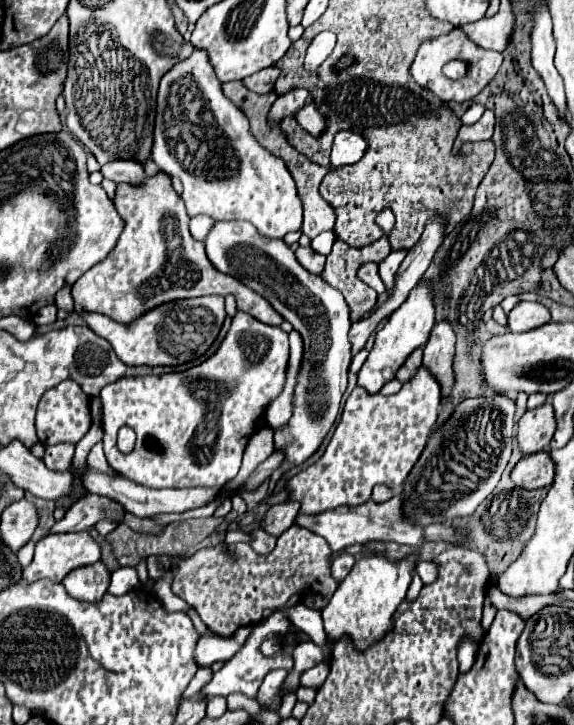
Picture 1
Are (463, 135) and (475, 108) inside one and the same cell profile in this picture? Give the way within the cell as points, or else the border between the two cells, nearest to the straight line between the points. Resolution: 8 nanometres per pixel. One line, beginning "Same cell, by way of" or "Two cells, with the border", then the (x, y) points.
Two cells, with the border (462, 125), (474, 125), (483, 117), (483, 113), (487, 110)

